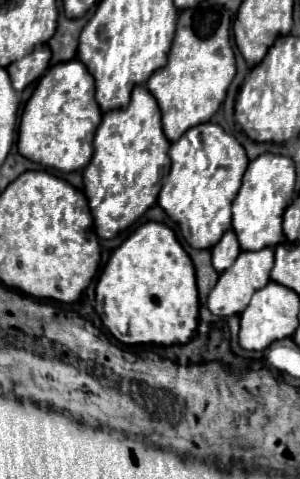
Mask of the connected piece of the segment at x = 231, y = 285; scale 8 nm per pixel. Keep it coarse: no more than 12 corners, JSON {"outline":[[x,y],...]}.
{"outline":[[274,249],[242,251],[208,295],[218,317],[240,315],[268,285]]}

